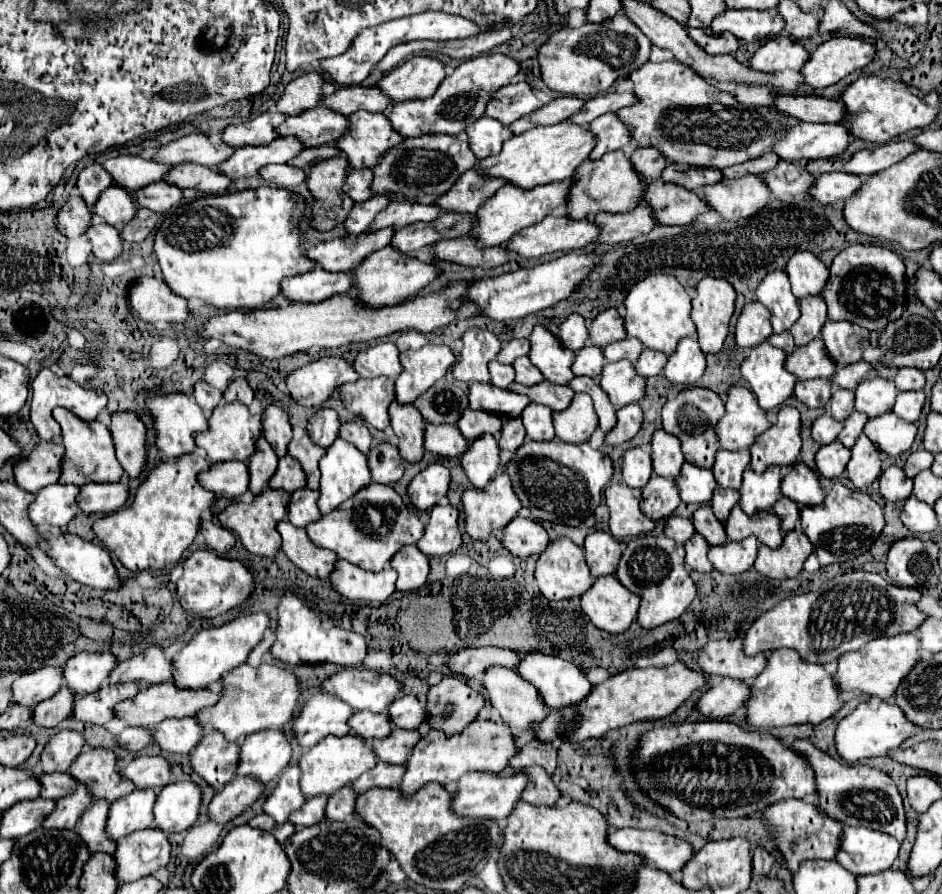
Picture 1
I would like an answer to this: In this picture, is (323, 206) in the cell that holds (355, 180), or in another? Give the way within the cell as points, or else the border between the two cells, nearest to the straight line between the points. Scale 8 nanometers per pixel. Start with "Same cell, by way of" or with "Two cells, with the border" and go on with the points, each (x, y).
Two cells, with the border (349, 168), (347, 168), (346, 180), (343, 182), (342, 191), (348, 197), (350, 197), (350, 199), (353, 201), (353, 204)

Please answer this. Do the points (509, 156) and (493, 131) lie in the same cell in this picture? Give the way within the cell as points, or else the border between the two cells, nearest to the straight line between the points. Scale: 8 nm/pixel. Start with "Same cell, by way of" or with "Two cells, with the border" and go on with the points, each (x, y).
Two cells, with the border (477, 158), (486, 158), (497, 155), (502, 150), (503, 142), (506, 141), (507, 138), (513, 137), (513, 135)

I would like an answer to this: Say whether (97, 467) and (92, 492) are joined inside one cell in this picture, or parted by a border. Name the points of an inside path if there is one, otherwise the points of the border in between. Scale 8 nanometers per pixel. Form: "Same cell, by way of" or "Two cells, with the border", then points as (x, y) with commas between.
Two cells, with the border (80, 486), (86, 485), (86, 483), (91, 482), (113, 483), (125, 479)

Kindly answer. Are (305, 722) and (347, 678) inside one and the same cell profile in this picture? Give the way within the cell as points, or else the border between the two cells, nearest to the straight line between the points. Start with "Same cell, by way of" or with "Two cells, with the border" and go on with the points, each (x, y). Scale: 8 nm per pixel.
Two cells, with the border (319, 692), (325, 693), (327, 694), (327, 696), (338, 697), (339, 700), (343, 701), (343, 704), (350, 705), (350, 707), (353, 709), (353, 712)

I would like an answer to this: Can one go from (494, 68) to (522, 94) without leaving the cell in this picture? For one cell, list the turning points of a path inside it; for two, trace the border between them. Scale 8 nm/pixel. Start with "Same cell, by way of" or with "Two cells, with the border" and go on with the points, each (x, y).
Two cells, with the border (484, 116), (487, 102), (494, 96), (494, 93), (497, 93), (498, 89), (501, 89), (504, 85), (517, 82), (519, 79)

